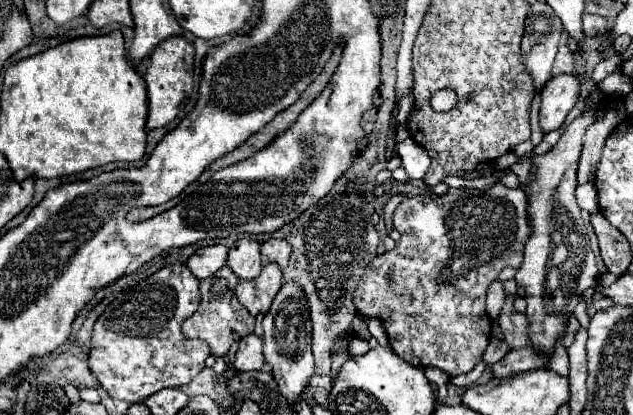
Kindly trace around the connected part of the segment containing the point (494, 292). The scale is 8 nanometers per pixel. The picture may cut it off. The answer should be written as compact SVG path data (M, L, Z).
M495 280L487 290L487 314L495 320L499 316L499 310L503 306L503 284L501 280Z

